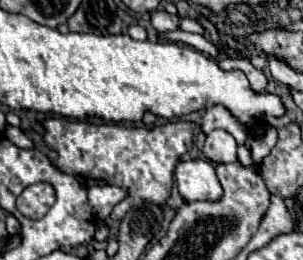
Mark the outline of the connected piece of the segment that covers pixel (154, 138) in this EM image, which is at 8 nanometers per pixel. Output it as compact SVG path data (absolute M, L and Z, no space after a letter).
M51 118L43 122L47 132L45 132L45 144L57 152L55 166L63 170L65 174L75 176L81 180L81 184L93 184L93 182L105 182L105 184L115 184L121 186L129 192L129 198L121 200L115 210L111 212L113 220L121 220L127 210L133 204L139 202L153 202L161 204L169 198L171 184L173 184L173 170L177 162L183 158L185 152L193 146L193 126L189 122L167 122L155 128L135 128L135 126L123 126L123 124L91 124L91 122L71 122L63 118Z

